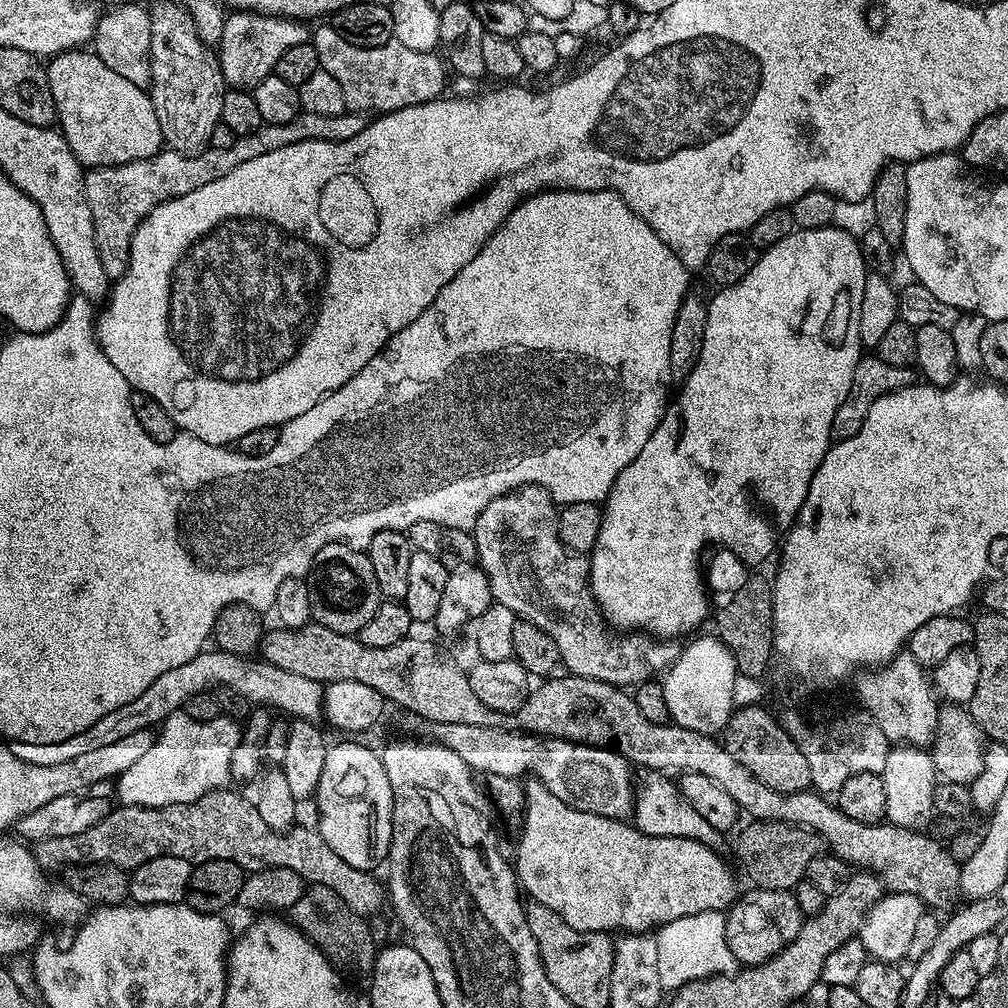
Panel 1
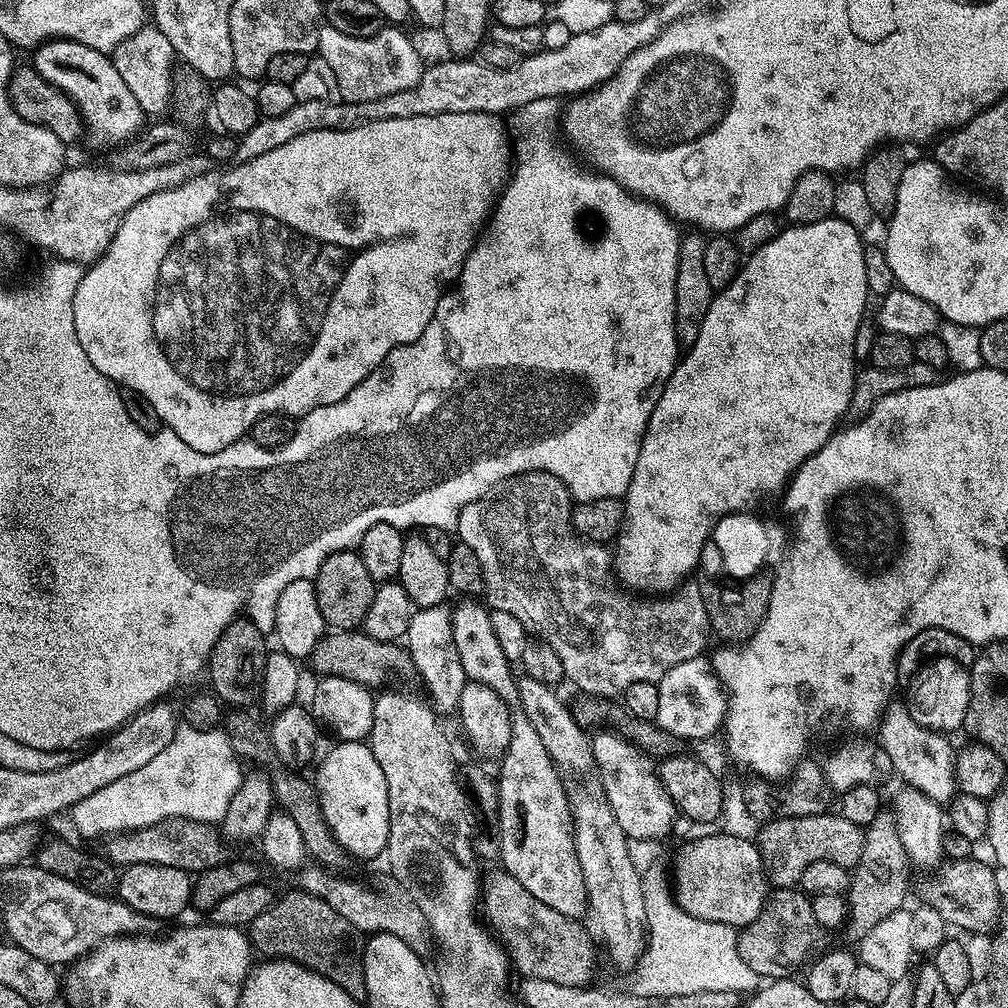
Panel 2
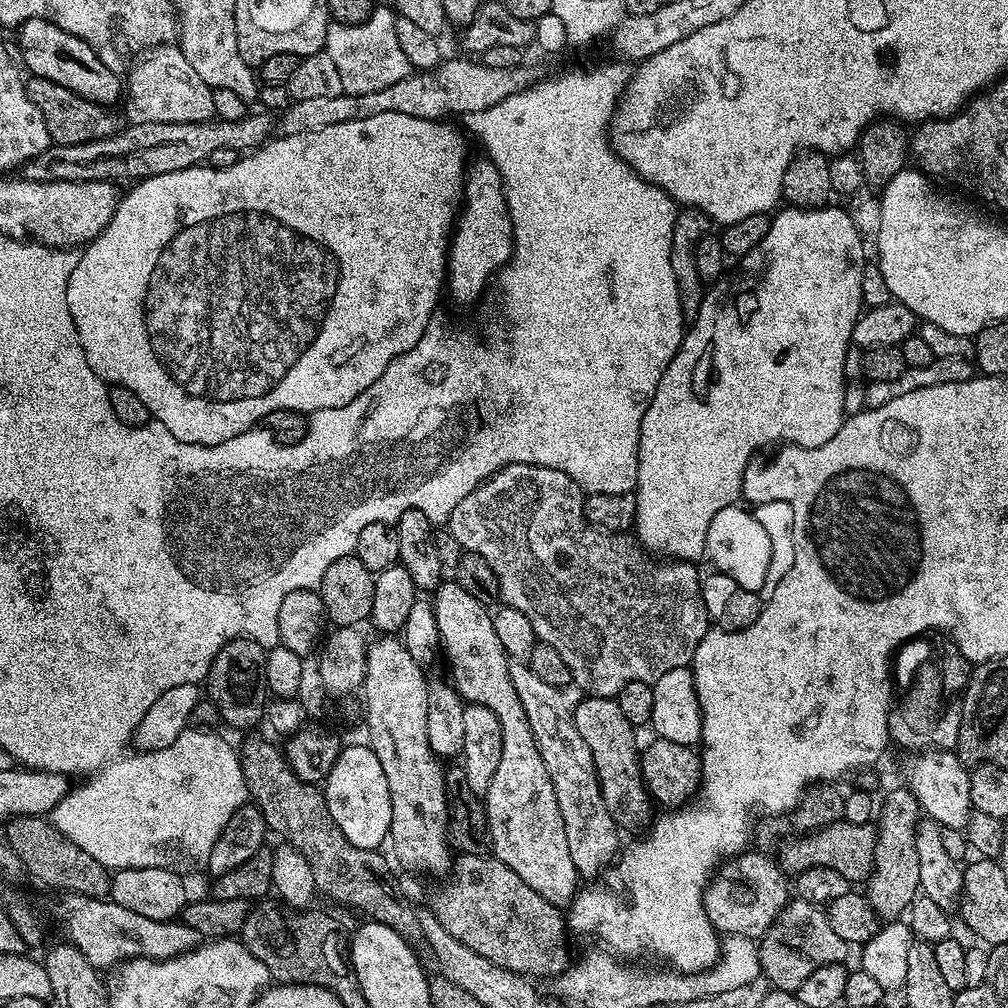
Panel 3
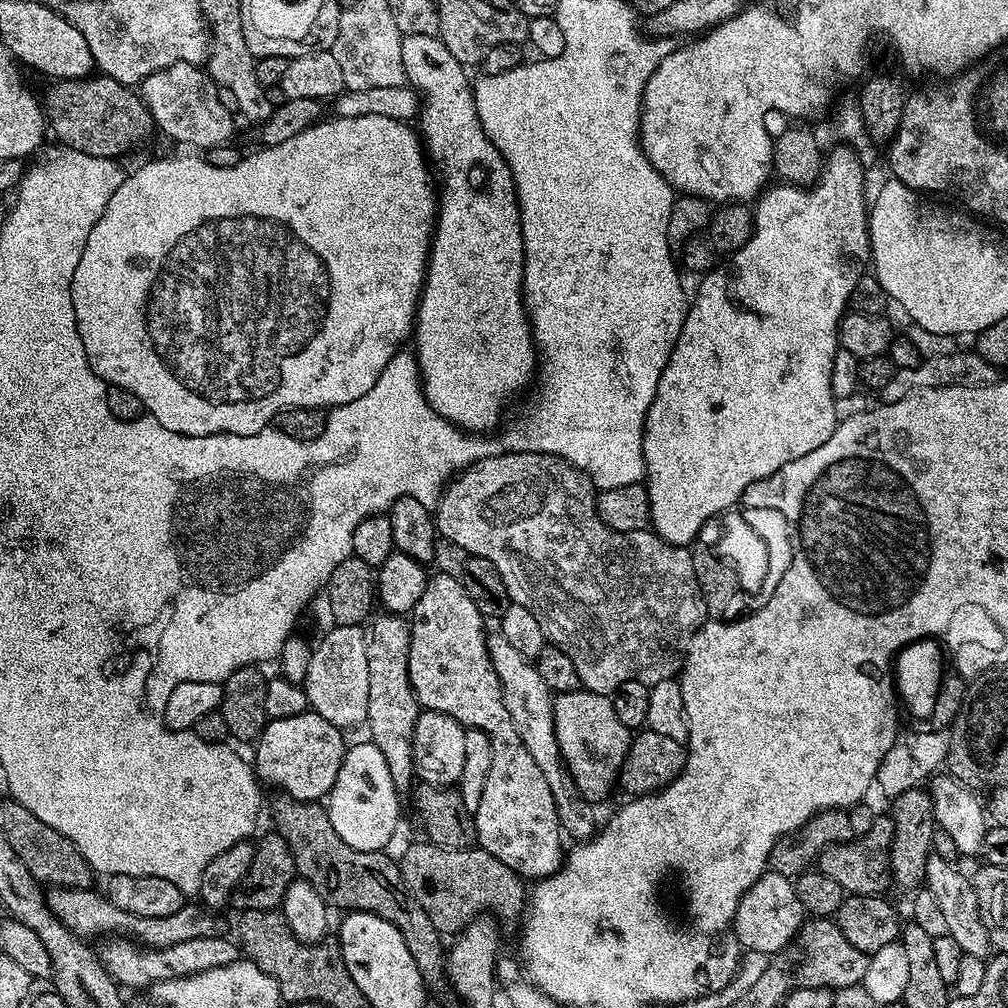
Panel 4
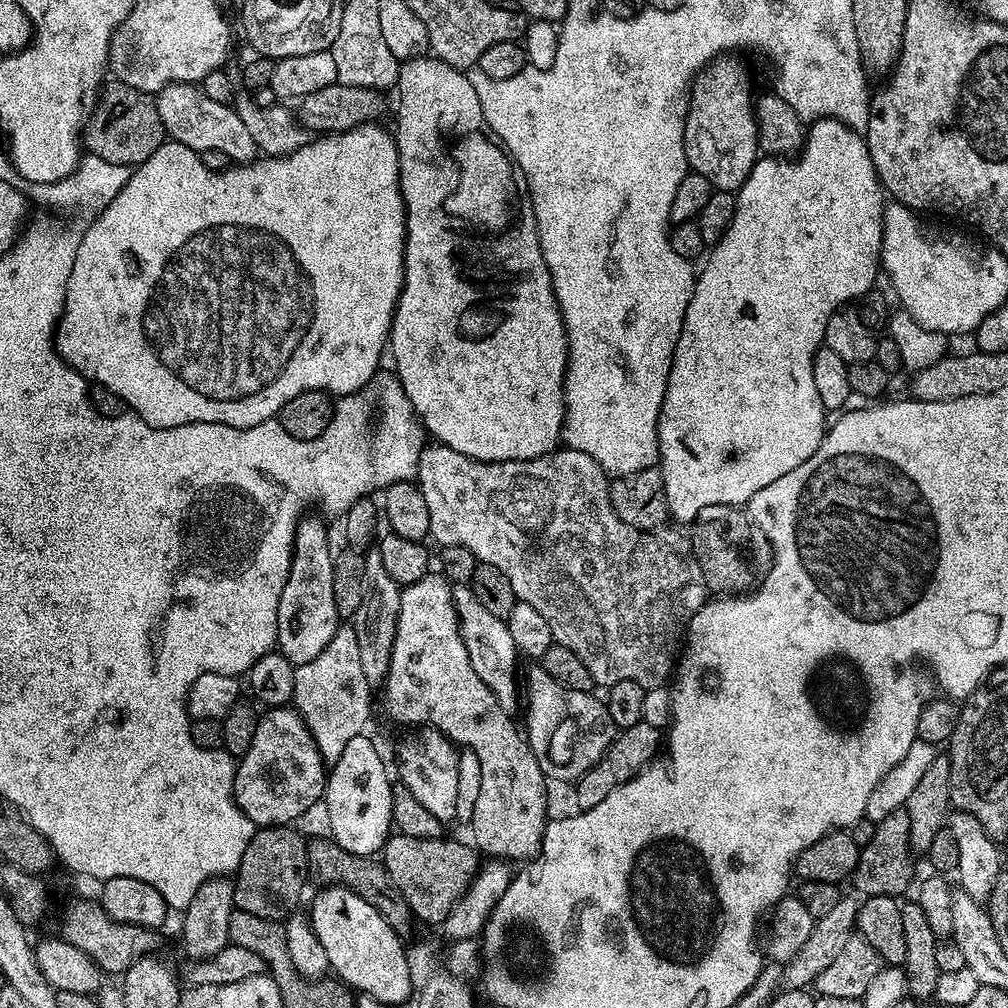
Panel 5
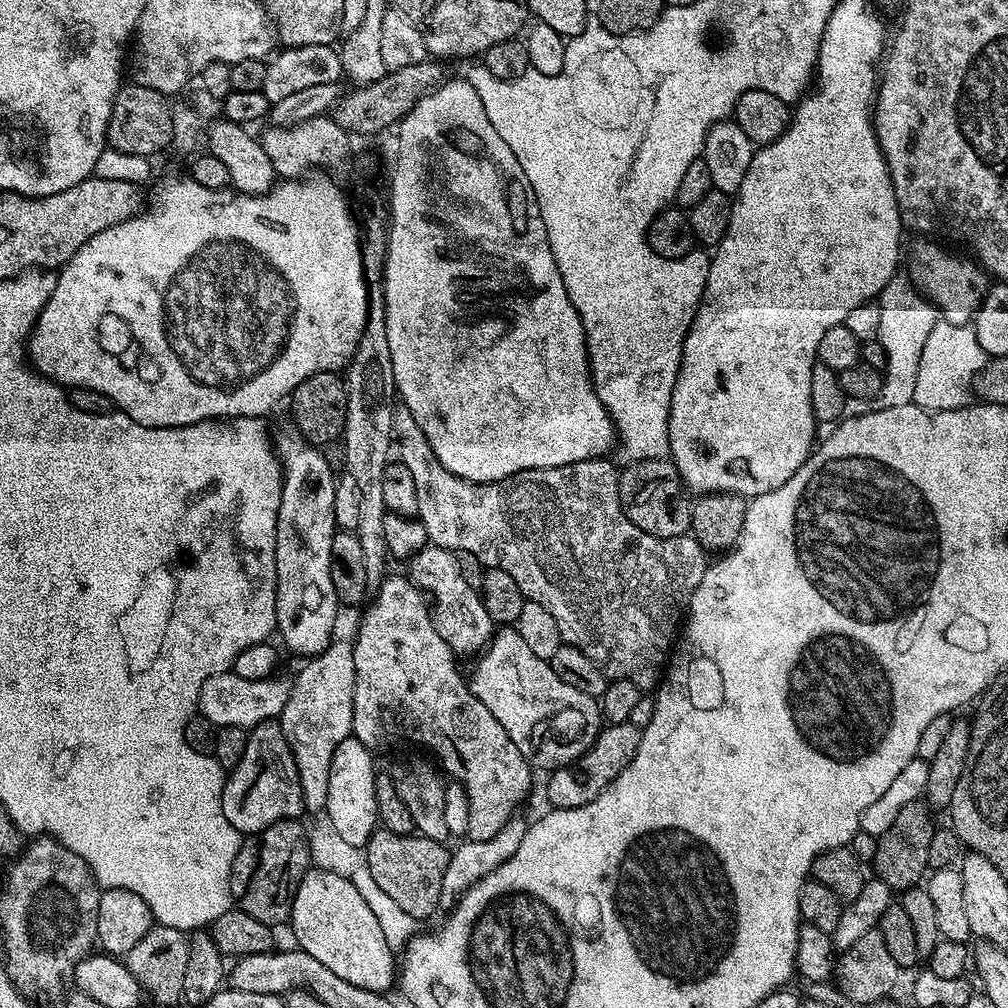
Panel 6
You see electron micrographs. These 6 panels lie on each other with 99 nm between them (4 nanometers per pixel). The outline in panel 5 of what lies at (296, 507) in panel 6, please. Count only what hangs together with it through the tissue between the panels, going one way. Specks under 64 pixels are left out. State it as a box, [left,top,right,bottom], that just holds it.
[276,516,342,666]

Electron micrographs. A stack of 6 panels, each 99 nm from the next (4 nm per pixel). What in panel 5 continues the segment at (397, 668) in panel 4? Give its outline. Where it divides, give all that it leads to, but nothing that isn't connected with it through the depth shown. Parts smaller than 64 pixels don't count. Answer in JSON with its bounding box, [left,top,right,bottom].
[350,550,401,686]

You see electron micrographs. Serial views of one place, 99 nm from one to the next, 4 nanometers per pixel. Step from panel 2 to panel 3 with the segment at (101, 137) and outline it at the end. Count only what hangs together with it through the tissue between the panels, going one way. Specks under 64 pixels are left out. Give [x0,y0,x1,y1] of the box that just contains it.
[18,20,122,106]

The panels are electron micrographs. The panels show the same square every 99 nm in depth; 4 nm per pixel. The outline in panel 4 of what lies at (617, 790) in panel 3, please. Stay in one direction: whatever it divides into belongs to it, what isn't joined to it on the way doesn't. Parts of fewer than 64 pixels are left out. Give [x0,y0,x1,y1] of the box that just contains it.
[554,690,633,802]

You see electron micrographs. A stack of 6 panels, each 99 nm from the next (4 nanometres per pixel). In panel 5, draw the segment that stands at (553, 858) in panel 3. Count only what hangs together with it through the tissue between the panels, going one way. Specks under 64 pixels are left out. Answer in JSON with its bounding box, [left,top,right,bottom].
[382,574,550,862]

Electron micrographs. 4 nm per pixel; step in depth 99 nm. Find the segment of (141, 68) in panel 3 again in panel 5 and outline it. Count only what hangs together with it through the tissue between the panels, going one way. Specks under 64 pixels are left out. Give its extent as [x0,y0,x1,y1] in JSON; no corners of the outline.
[156,84,257,166]

